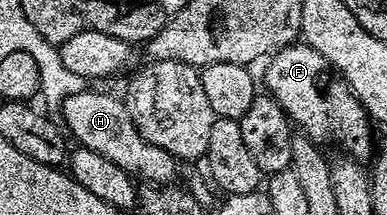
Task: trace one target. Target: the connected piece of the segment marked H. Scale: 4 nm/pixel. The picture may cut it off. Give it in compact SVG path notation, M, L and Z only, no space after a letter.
M75 92L63 100L63 120L62 123L73 140L75 135L76 145L97 150L97 154L121 166L121 170L125 170L132 178L140 181L143 179L143 182L151 186L167 186L174 181L171 179L174 178L177 167L175 157L161 150L161 146L153 146L141 138L137 126L133 126L133 118L129 118L126 104L118 95L110 96L107 92Z

